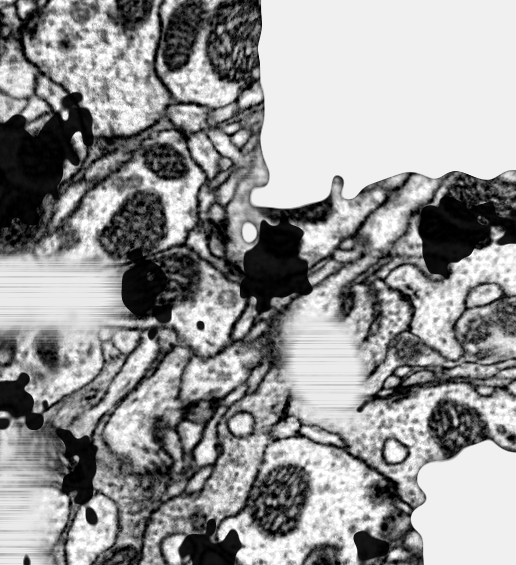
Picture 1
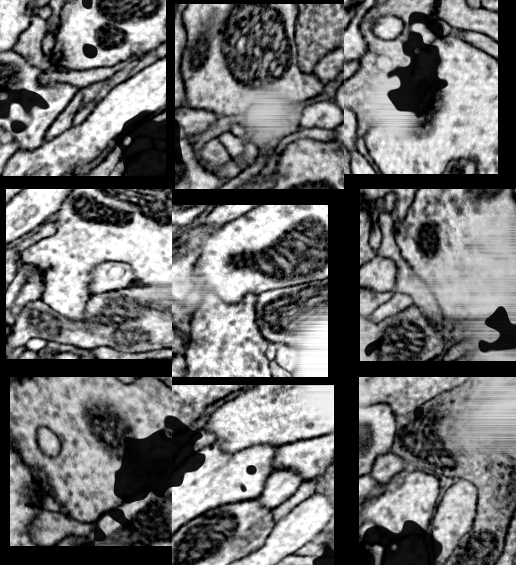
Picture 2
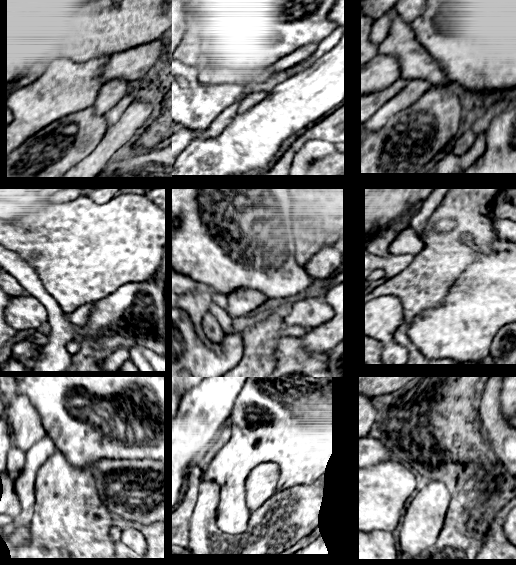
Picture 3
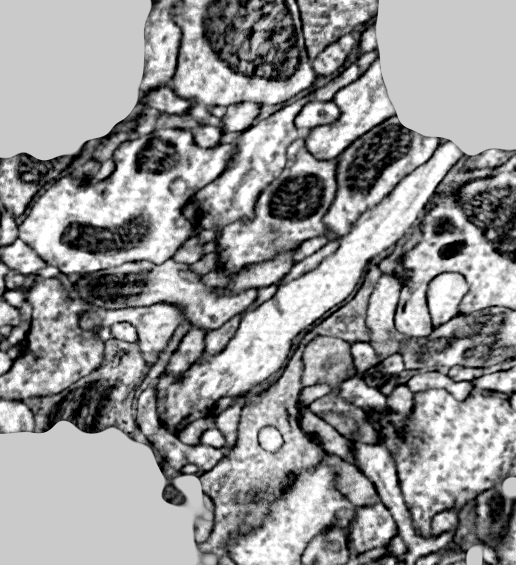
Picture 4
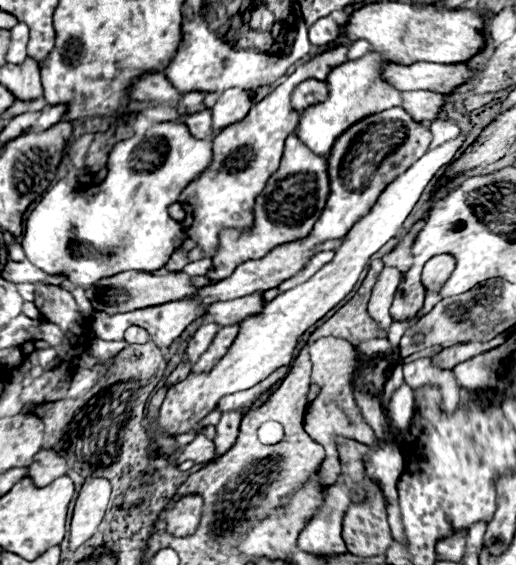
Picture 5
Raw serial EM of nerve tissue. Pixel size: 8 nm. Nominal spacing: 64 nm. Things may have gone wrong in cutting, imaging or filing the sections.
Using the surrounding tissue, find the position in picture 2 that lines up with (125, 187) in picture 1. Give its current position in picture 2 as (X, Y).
(290, 211)

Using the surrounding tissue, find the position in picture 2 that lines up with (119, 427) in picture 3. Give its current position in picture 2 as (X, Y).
(278, 265)

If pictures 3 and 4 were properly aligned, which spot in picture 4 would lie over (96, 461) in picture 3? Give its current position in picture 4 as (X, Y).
(94, 275)

